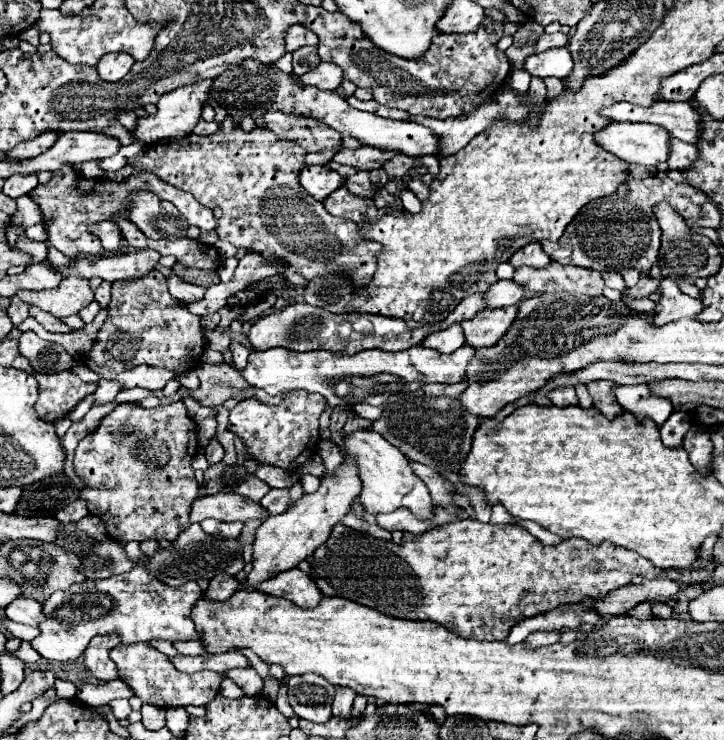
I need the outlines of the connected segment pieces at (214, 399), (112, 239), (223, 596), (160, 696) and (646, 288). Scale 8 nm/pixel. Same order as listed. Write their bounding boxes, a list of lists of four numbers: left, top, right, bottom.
[[186,364,250,406],[92,220,122,250],[206,574,238,600],[110,642,222,708],[622,272,660,305]]

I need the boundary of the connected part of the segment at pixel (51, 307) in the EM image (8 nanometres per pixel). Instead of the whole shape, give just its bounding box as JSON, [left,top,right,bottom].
[16,276,94,318]

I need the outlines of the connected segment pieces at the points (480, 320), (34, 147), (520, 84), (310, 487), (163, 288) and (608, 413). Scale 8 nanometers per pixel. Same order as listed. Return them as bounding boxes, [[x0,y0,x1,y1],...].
[[462,306,518,348],[6,132,58,160],[506,70,530,94],[298,474,320,492],[84,270,204,380],[588,380,624,420]]

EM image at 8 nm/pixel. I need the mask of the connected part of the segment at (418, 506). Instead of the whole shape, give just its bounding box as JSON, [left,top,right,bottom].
[344,430,434,520]

